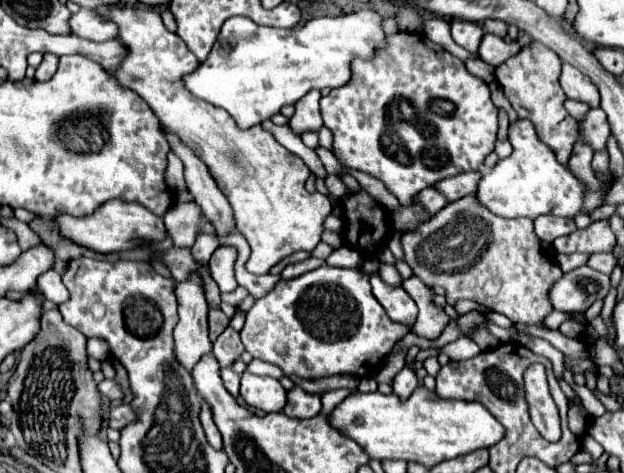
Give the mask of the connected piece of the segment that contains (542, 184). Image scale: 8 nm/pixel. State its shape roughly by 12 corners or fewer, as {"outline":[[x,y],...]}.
{"outline":[[530,121],[476,199],[500,217],[574,217],[602,205]]}

